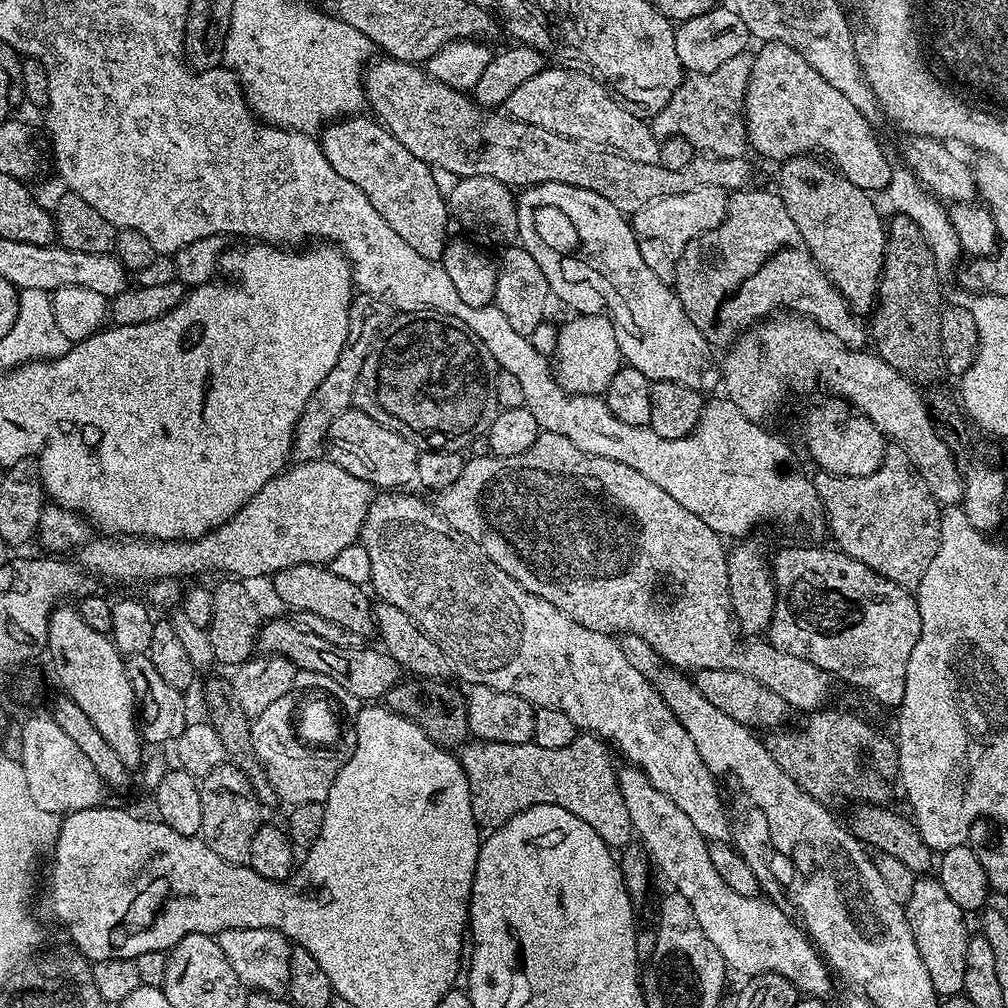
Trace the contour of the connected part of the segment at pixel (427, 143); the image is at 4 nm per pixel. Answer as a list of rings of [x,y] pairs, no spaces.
[[[381,59],[377,64],[369,63],[364,72],[367,107],[376,111],[375,119],[411,154],[433,170],[449,172],[452,178],[485,176],[516,190],[550,182],[569,184],[602,194],[610,206],[625,214],[642,210],[642,206],[658,198],[682,194],[698,186],[743,190],[753,183],[752,168],[744,156],[722,158],[700,154],[682,170],[666,170],[658,162],[634,162],[620,152],[571,140],[525,120],[485,114],[465,93],[438,82],[419,63]]]

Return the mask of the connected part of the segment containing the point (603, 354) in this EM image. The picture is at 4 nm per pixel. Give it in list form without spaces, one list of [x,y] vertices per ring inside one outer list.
[[[579,314],[571,317],[564,325],[560,324],[556,333],[557,344],[554,351],[554,375],[557,382],[566,389],[579,396],[600,396],[608,391],[614,374],[622,367],[622,357],[618,338],[614,334],[614,326],[607,316],[581,316]]]

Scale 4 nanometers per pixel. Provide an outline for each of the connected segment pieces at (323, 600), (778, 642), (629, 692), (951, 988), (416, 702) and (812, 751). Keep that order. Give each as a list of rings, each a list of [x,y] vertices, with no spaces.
[[[299,564],[275,573],[271,580],[277,598],[286,607],[293,608],[293,613],[318,614],[318,618],[330,618],[330,622],[338,622],[338,626],[359,636],[368,638],[373,635],[375,613],[373,601],[368,601],[369,593],[361,585],[346,582],[346,578],[338,578],[338,574],[334,574],[331,567],[319,564]]]
[[[832,546],[786,548],[771,557],[770,567],[776,583],[776,605],[772,627],[766,633],[768,643],[814,662],[814,666],[826,670],[837,681],[845,680],[850,687],[861,688],[878,703],[899,709],[906,694],[906,662],[910,662],[922,630],[915,595]]]
[[[404,494],[377,495],[368,505],[368,517],[364,519],[364,528],[360,531],[360,540],[366,554],[370,554],[371,591],[373,593],[376,591],[383,603],[398,606],[398,610],[406,613],[429,638],[438,642],[438,646],[442,646],[442,654],[446,654],[451,671],[455,675],[457,672],[464,679],[465,685],[490,686],[499,692],[509,692],[515,696],[521,696],[522,699],[529,700],[536,708],[562,710],[562,714],[566,714],[566,718],[570,718],[570,722],[574,722],[577,729],[598,736],[605,742],[613,740],[617,750],[628,759],[625,761],[644,772],[648,781],[658,790],[662,790],[662,794],[666,794],[666,798],[670,798],[670,802],[674,802],[674,806],[678,806],[678,810],[682,810],[682,814],[686,814],[686,818],[690,818],[690,822],[694,822],[694,826],[700,828],[700,832],[705,838],[709,841],[731,841],[734,832],[730,824],[728,828],[728,812],[724,809],[724,800],[720,797],[719,790],[716,789],[717,777],[713,776],[712,771],[702,762],[690,734],[678,722],[678,718],[674,718],[670,706],[666,706],[666,702],[662,702],[662,698],[654,690],[654,686],[650,682],[646,682],[646,678],[642,678],[642,674],[638,674],[638,670],[634,670],[634,666],[630,666],[630,662],[626,662],[619,643],[609,633],[590,630],[586,626],[574,622],[574,618],[562,614],[562,610],[558,610],[558,606],[550,606],[550,602],[546,602],[541,596],[530,594],[525,588],[518,586],[518,582],[514,582],[514,578],[510,578],[510,574],[506,574],[506,570],[494,566],[494,562],[490,562],[490,558],[486,558],[486,554],[479,546],[467,540],[458,530],[451,528],[433,505],[431,508],[426,501],[419,500],[416,496],[400,495]]]
[[[917,879],[914,894],[910,894],[906,911],[910,930],[914,934],[914,942],[918,946],[918,954],[926,966],[926,974],[930,974],[930,982],[934,982],[937,997],[958,996],[964,990],[966,974],[966,950],[970,939],[966,914],[942,890],[939,879]]]
[[[404,678],[382,697],[382,704],[383,707],[389,708],[395,716],[401,716],[417,724],[422,730],[422,734],[426,734],[426,738],[430,738],[438,747],[459,750],[464,747],[470,736],[468,731],[468,702],[461,689],[459,692],[458,689],[451,688],[450,685],[451,683],[442,680]]]
[[[833,706],[825,707],[811,713],[805,728],[780,730],[775,733],[773,740],[767,741],[768,750],[772,757],[798,782],[803,792],[808,792],[815,800],[833,802],[832,800],[854,800],[865,805],[887,805],[892,796],[891,780],[898,776],[898,758],[896,757],[896,741],[890,735],[883,736],[872,724],[867,724],[860,716],[852,712],[839,712]]]

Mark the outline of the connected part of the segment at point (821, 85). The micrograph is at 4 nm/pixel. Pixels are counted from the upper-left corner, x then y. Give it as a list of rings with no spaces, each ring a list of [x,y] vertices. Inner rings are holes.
[[[770,41],[759,47],[760,53],[757,51],[752,58],[750,82],[744,99],[744,121],[751,151],[775,162],[825,152],[820,154],[854,182],[854,186],[869,194],[883,192],[892,181],[894,165],[884,157],[884,148],[872,129],[873,121],[863,117],[841,91],[834,90],[790,46]]]

